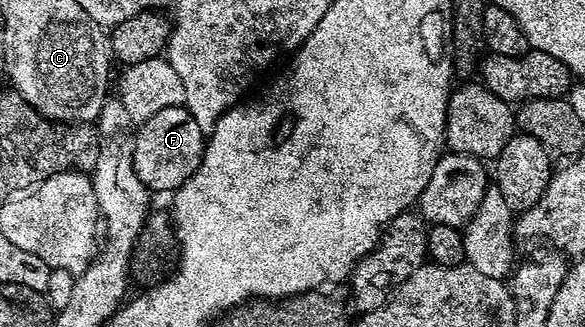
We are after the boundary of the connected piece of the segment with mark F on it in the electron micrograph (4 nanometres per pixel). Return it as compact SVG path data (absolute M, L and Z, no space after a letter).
M166 107L166 111L158 111L158 115L135 130L132 143L134 171L138 171L138 179L142 179L142 183L153 194L171 194L184 185L194 171L198 171L205 144L206 134L198 127L198 123L194 123L194 115L190 115L183 107Z

